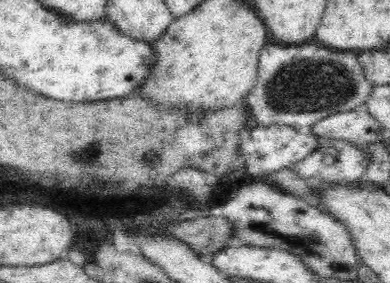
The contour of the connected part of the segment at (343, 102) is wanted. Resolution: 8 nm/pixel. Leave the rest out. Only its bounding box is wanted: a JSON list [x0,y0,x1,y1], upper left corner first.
[243,40,374,130]

